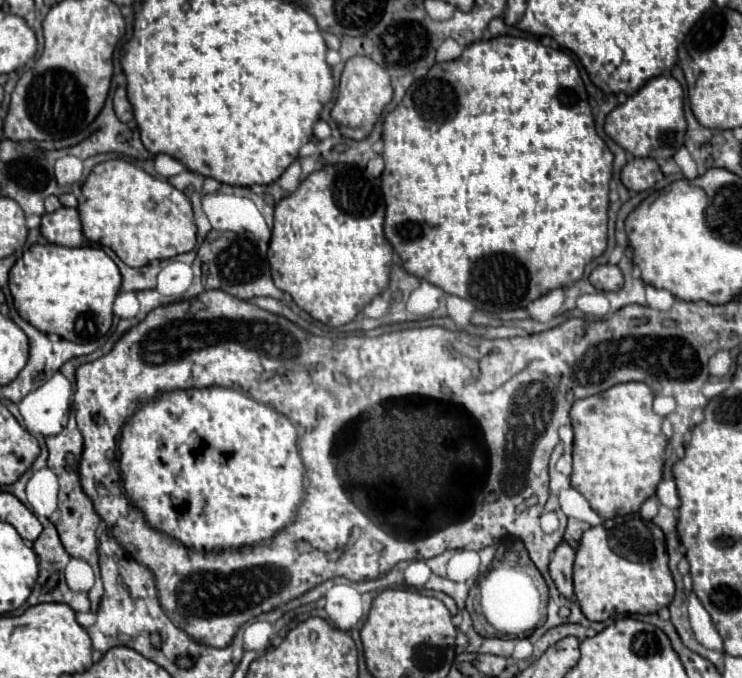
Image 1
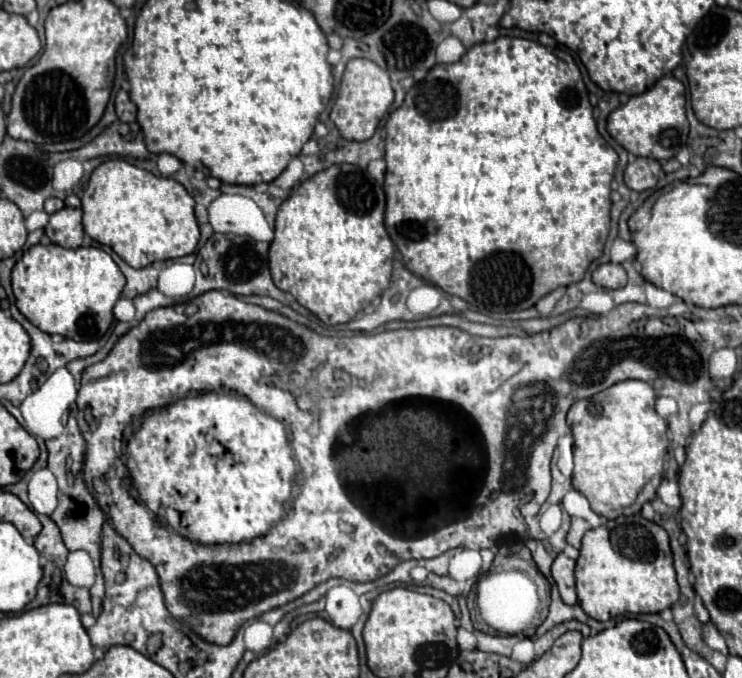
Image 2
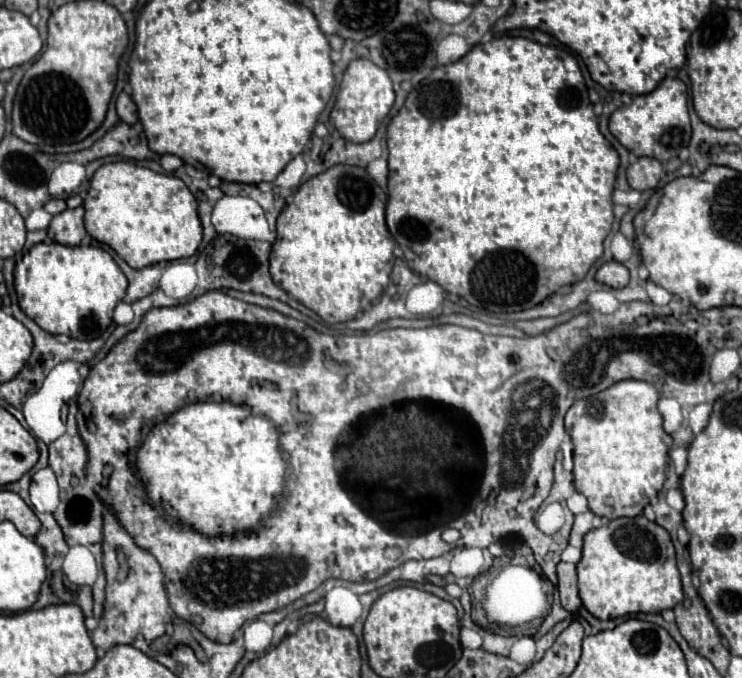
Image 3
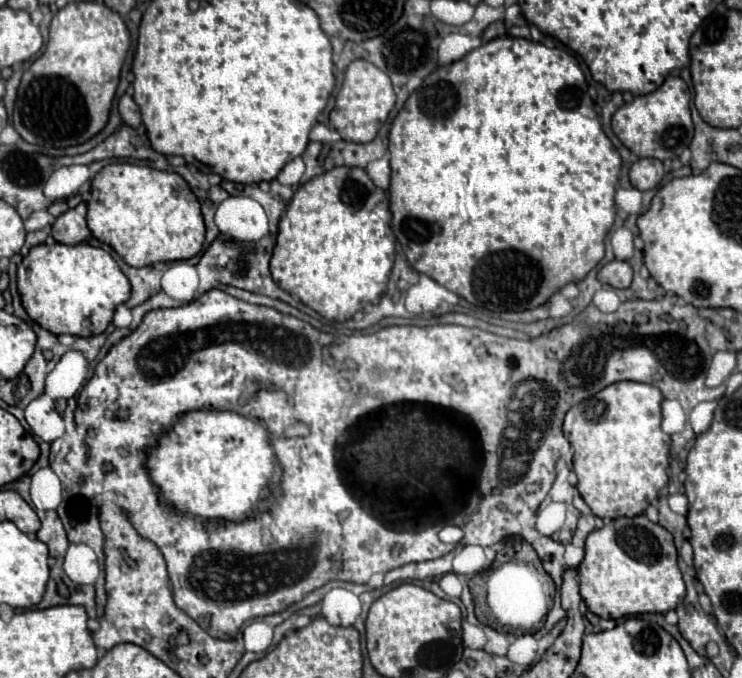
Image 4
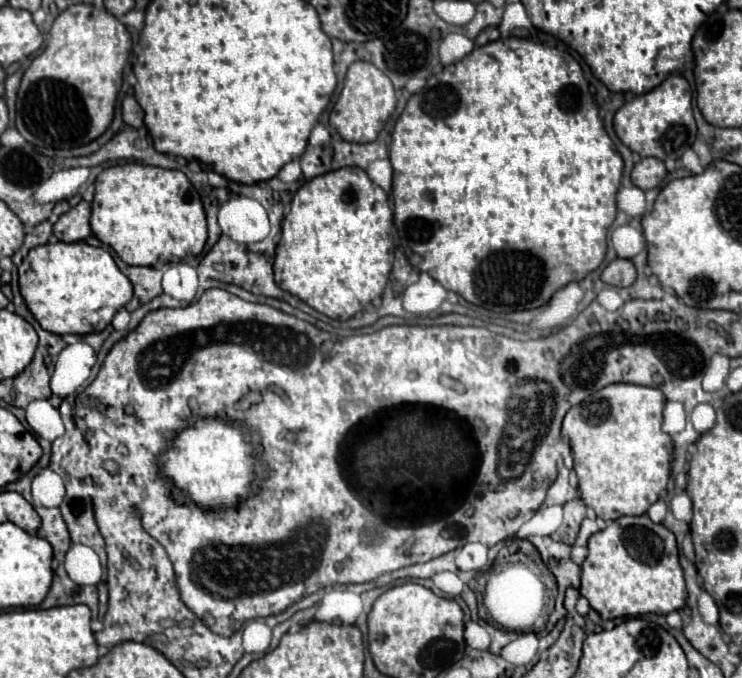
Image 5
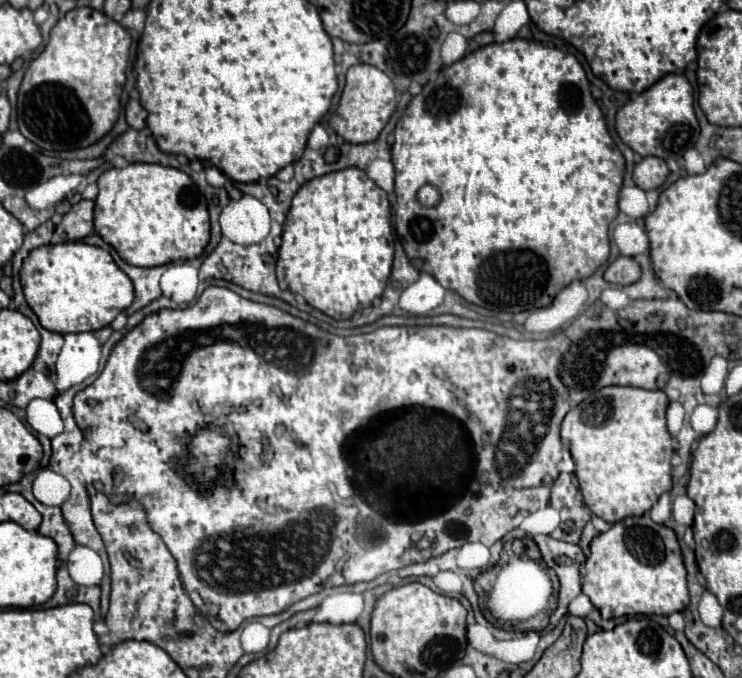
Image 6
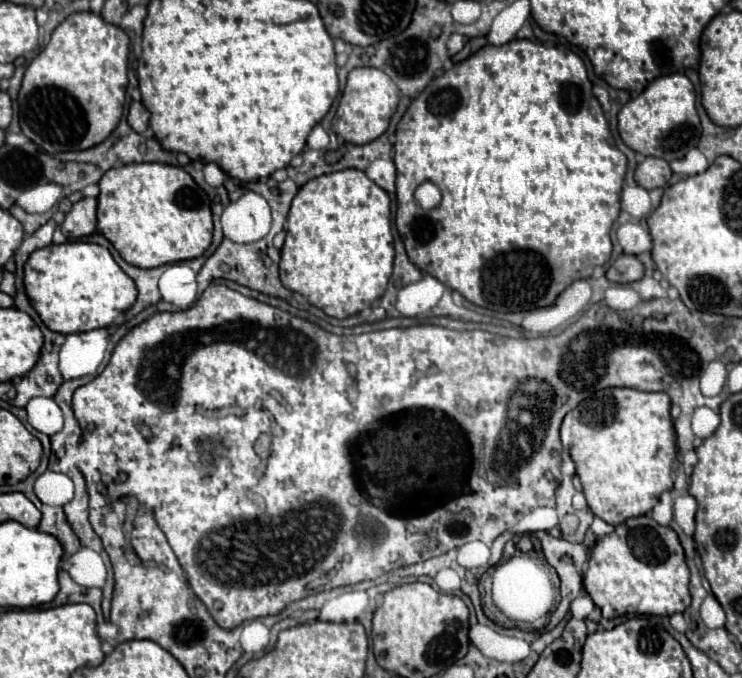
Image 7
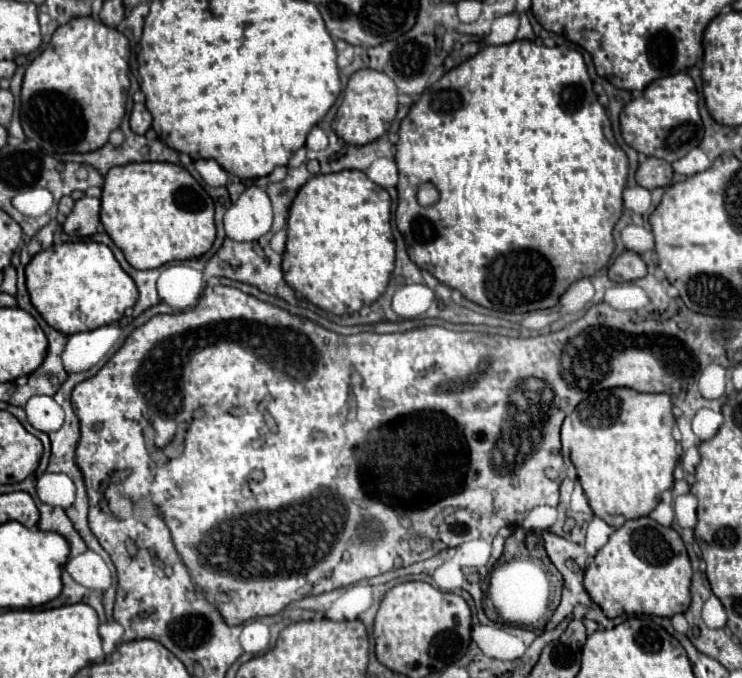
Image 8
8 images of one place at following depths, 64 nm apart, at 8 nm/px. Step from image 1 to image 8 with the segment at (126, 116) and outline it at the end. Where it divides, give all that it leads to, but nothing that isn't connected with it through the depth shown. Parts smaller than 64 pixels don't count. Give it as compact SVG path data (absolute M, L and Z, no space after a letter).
M134 104L132 114L130 114L130 128L136 134L146 134L146 130L152 124L152 114L146 110L144 104Z

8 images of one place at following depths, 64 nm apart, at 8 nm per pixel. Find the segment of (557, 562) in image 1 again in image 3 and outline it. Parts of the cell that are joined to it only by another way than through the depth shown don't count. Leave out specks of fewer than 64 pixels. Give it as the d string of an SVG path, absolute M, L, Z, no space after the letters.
M560 562L556 566L556 574L558 574L558 592L560 592L562 606L570 612L576 612L582 604L576 586L576 566L570 562Z

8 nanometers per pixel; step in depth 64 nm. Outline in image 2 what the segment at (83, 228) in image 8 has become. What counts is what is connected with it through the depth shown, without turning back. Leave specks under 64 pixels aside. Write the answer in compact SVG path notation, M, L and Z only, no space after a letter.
M62 208L54 212L44 228L46 236L64 248L78 248L84 240L82 228L82 210L80 208Z

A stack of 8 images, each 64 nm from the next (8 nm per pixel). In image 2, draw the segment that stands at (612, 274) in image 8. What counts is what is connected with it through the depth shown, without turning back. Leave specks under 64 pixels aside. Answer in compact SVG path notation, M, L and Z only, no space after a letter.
M600 264L594 272L592 272L592 282L600 288L606 290L614 290L614 288L622 288L626 284L626 272L620 264Z

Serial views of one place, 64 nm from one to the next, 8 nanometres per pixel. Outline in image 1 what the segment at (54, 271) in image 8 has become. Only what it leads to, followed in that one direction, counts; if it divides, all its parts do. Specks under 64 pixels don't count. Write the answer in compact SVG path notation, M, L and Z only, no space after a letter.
M32 244L10 270L10 292L18 314L44 334L56 334L70 342L100 340L112 326L112 302L120 290L120 270L104 250L92 246L64 248L56 244Z

